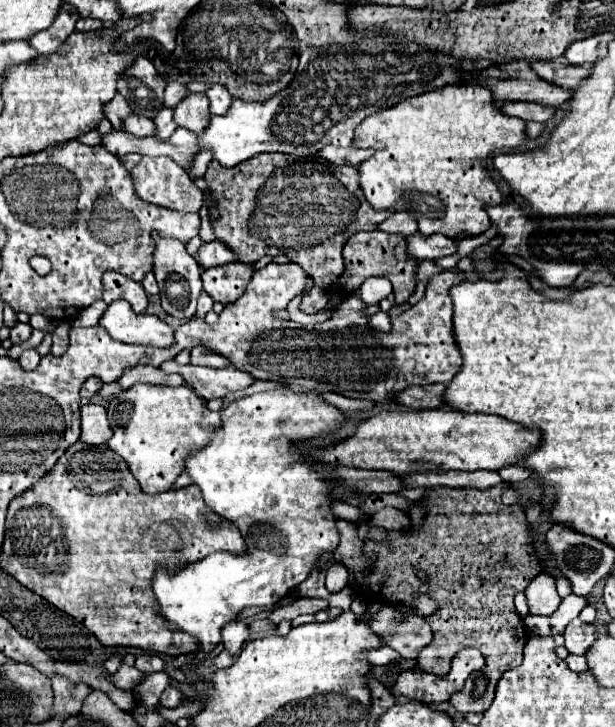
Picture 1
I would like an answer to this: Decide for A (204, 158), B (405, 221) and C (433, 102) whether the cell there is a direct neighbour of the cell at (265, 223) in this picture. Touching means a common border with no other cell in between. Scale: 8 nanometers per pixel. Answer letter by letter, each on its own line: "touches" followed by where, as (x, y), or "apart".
A: touches (207, 167)
B: touches (386, 220)
C: touches (366, 198)

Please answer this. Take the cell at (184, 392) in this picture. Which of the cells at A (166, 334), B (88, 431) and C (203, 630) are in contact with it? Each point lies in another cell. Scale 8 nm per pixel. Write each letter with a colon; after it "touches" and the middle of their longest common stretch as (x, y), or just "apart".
A: apart
B: touches (110, 425)
C: touches (209, 441)

